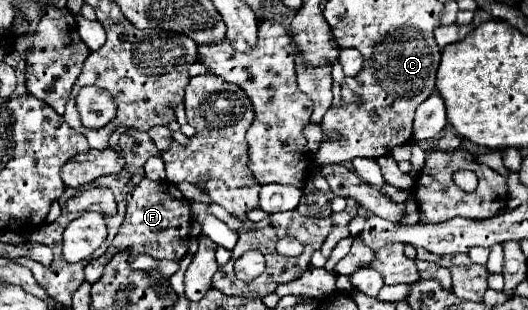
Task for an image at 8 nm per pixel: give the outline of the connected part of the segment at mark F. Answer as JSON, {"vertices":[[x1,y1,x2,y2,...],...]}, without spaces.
{"vertices":[[147,177,141,179,141,183,127,195,127,215,121,225,121,231,101,257,89,261,89,265,85,267,85,281,95,283,101,277,107,259,111,259,111,255,115,255,115,251,121,251,123,247,131,249,131,257,147,253,155,259,179,261,183,255,187,255,191,221,193,219,189,201,183,197,183,193,177,189,175,183,151,181]]}

